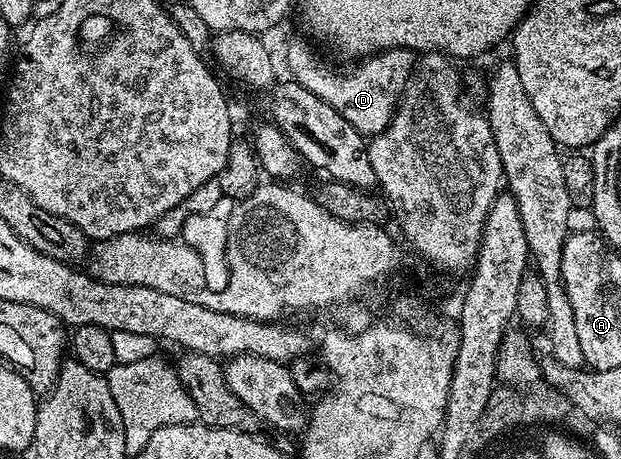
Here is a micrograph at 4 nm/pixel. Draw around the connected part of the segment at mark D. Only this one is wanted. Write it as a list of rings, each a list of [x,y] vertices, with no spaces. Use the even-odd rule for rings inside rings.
[[[306,37],[303,38],[295,38],[287,46],[287,70],[291,73],[288,75],[294,82],[301,84],[301,88],[309,88],[309,92],[313,92],[313,96],[321,96],[321,100],[325,100],[325,104],[333,104],[333,108],[337,108],[337,112],[341,112],[341,116],[345,116],[345,120],[349,120],[349,124],[353,124],[353,128],[357,128],[357,132],[361,132],[364,136],[380,134],[390,124],[391,118],[395,114],[395,107],[398,106],[399,100],[403,96],[403,89],[407,87],[407,81],[411,78],[417,65],[416,51],[402,48],[380,50],[377,54],[368,54],[347,64],[351,66],[334,66],[333,63],[326,62],[310,46],[312,43]]]

